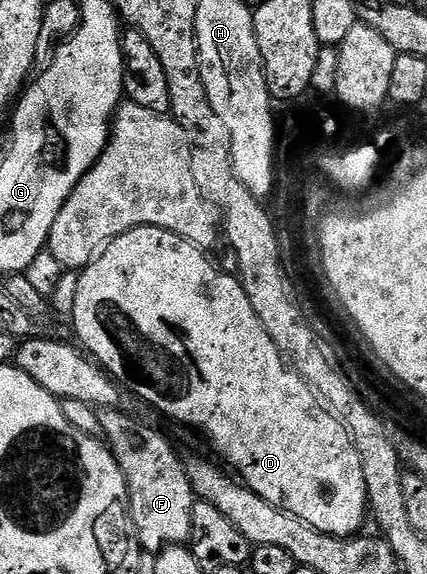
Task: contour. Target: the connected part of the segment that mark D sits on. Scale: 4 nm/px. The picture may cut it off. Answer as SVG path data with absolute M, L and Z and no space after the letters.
M137 227L133 231L125 231L109 247L105 247L105 255L98 257L94 263L87 266L79 273L77 283L77 295L74 300L73 311L69 321L75 324L75 333L79 336L78 344L124 390L136 393L143 401L148 401L155 409L160 409L167 417L180 421L183 425L192 425L200 429L207 436L207 441L232 465L230 468L237 474L238 480L246 485L265 503L273 503L273 507L284 509L289 515L301 519L309 527L313 527L322 533L328 533L334 537L354 537L360 532L363 520L368 520L369 506L367 503L367 483L365 471L361 459L357 455L357 447L353 447L351 436L335 416L324 409L315 392L295 374L294 369L283 360L277 351L273 339L269 339L269 333L253 311L253 305L245 295L243 285L238 276L222 273L217 266L211 265L211 261L204 250L198 249L193 243L181 239L173 231L161 227Z

